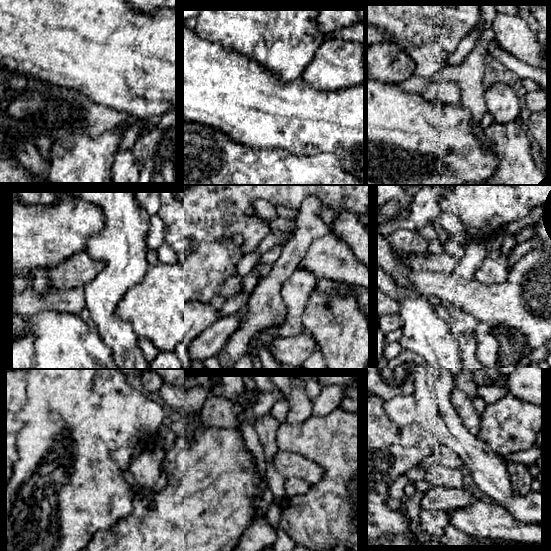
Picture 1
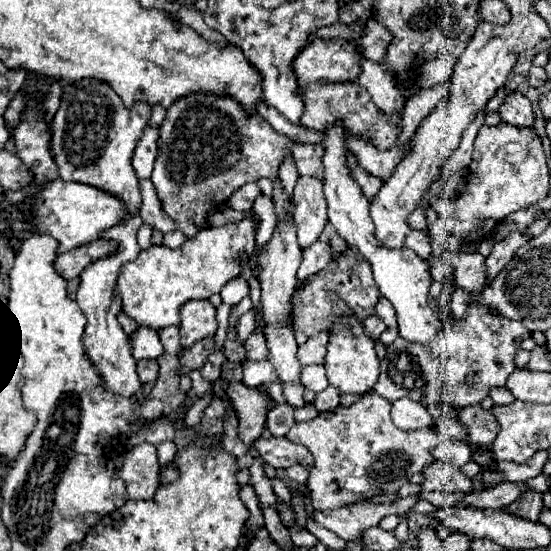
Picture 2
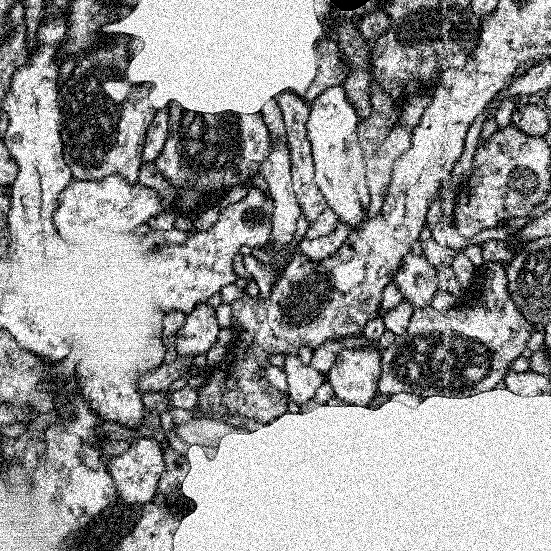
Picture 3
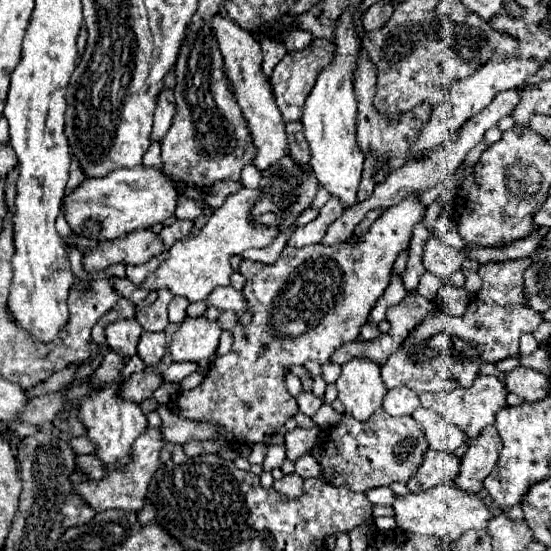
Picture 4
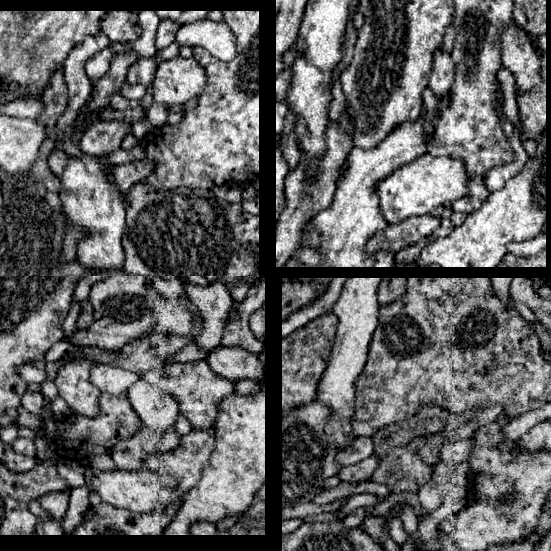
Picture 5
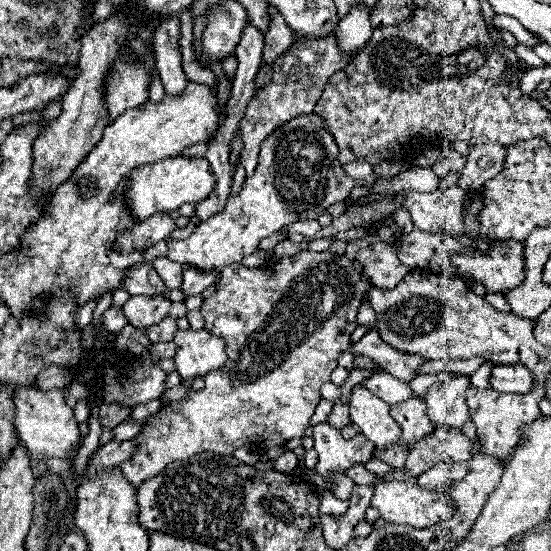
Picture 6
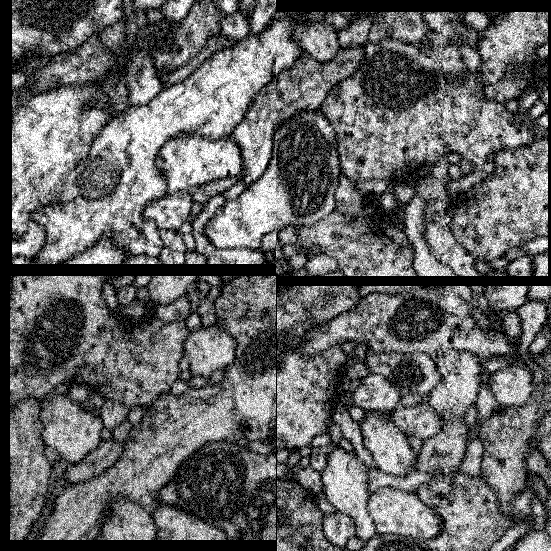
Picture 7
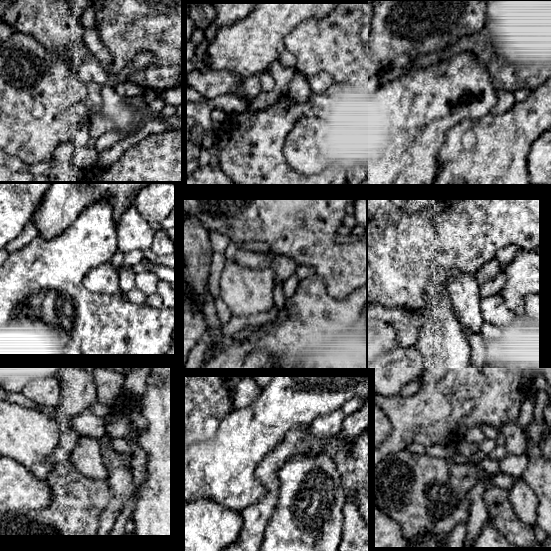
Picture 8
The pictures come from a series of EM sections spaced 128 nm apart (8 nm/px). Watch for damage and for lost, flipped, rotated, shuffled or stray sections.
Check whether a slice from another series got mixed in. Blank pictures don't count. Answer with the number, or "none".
none

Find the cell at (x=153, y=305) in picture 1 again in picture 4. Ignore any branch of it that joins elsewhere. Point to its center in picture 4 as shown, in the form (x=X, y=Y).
(x=251, y=219)

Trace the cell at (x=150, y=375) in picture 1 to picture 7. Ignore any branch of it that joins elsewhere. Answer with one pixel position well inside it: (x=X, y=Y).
(x=179, y=310)

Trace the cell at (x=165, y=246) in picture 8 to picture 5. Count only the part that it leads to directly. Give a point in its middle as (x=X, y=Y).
(x=120, y=25)

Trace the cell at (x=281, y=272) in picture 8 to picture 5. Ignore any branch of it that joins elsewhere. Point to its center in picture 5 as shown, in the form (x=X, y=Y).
(x=106, y=137)

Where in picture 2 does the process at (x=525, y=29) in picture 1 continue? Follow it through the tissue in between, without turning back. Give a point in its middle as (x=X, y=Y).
(x=491, y=9)

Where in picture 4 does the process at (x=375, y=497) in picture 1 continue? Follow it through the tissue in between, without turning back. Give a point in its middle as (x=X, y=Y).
(x=349, y=459)

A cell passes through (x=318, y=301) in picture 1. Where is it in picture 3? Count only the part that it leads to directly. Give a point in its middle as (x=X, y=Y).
(x=355, y=376)

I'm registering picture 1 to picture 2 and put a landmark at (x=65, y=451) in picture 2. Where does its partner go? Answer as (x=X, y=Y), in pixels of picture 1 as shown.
(x=72, y=453)

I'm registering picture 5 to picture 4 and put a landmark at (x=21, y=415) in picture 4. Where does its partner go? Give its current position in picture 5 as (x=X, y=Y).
(x=4, y=150)

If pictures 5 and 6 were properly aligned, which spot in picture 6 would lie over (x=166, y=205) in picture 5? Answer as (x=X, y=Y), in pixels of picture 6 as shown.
(x=183, y=470)

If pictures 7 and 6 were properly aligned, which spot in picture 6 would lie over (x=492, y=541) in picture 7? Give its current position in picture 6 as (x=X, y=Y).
(x=491, y=531)

